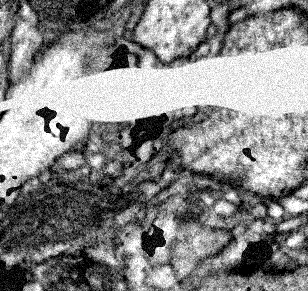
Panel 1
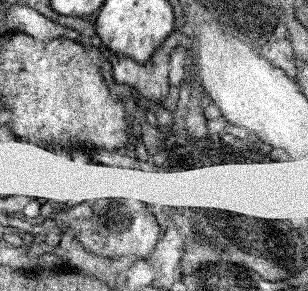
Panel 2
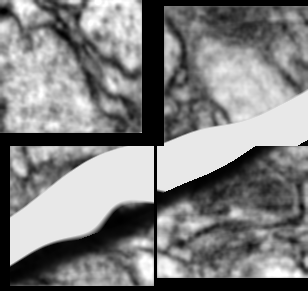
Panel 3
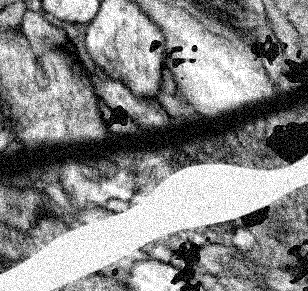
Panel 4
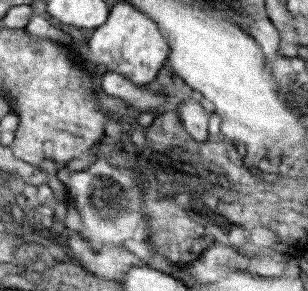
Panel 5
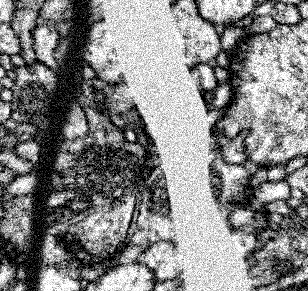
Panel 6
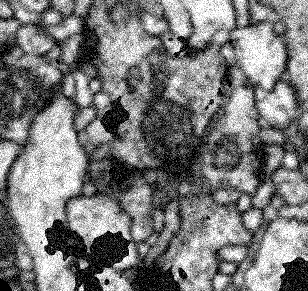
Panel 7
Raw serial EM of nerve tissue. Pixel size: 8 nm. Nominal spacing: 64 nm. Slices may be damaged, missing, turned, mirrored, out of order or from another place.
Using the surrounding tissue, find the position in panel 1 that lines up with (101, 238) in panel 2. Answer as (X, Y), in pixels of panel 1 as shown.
(206, 237)

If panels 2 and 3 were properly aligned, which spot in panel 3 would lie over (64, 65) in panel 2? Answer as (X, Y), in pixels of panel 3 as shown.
(50, 63)

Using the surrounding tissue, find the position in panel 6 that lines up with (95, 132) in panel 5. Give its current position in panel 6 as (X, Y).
(227, 124)

